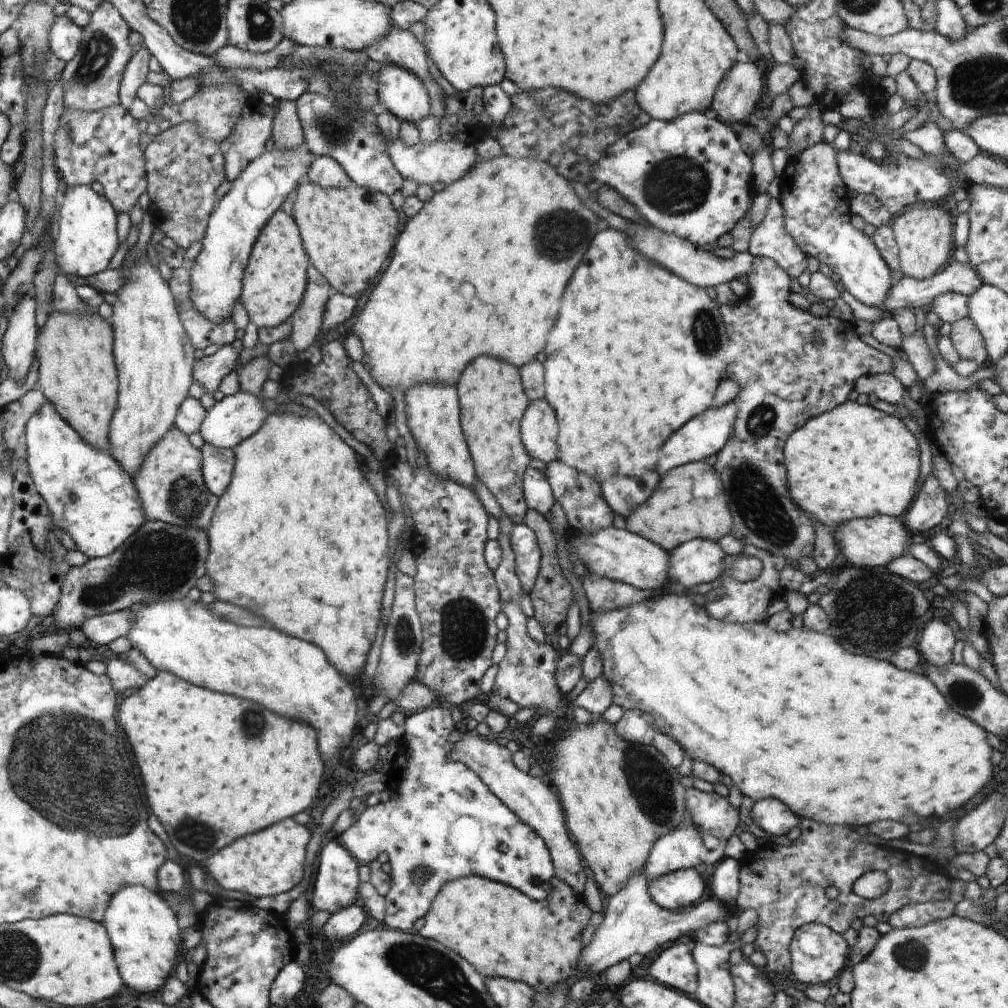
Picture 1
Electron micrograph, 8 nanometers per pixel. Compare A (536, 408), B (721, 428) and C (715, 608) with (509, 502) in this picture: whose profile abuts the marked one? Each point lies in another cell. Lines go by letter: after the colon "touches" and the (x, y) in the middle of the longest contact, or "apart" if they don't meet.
A: touches (520, 432)
B: apart
C: apart

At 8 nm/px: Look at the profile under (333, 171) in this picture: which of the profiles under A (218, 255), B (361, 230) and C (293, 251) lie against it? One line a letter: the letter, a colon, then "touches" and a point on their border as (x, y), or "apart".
A: touches (308, 168)
B: touches (327, 187)
C: apart

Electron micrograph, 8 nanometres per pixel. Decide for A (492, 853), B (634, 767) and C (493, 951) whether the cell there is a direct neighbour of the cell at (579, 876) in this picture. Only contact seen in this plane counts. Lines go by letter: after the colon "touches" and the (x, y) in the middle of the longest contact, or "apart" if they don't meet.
A: touches (512, 811)
B: touches (566, 825)
C: touches (568, 885)

